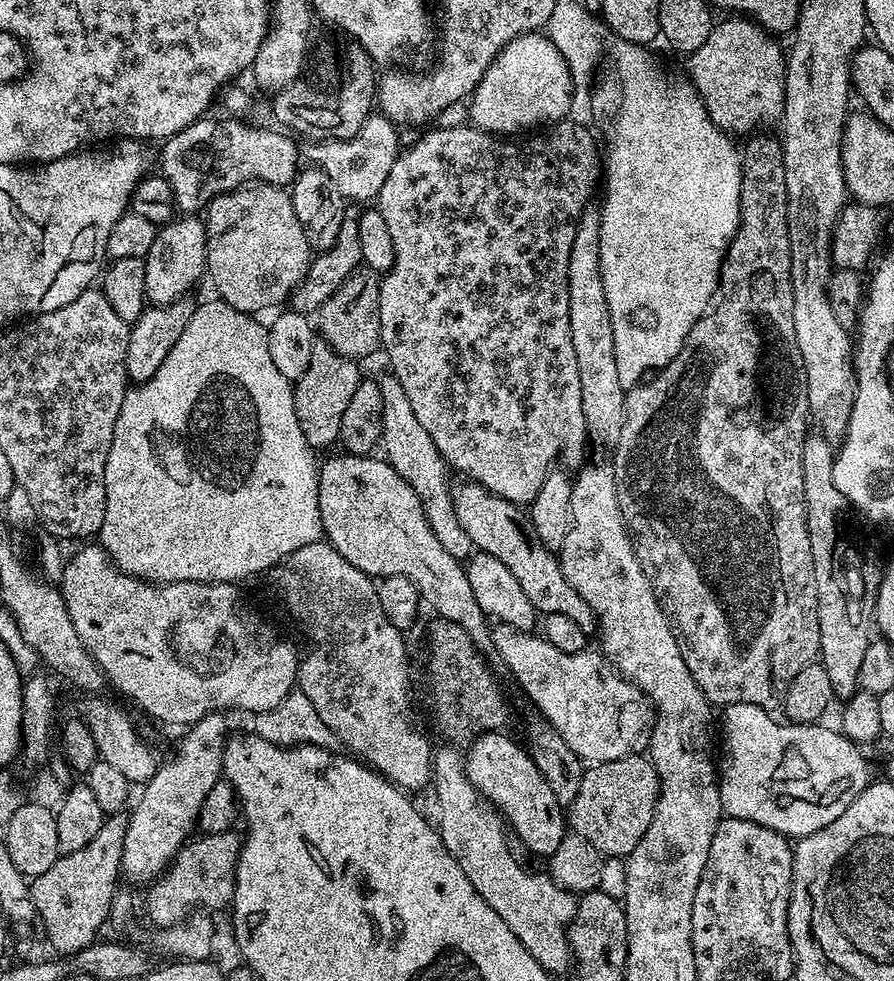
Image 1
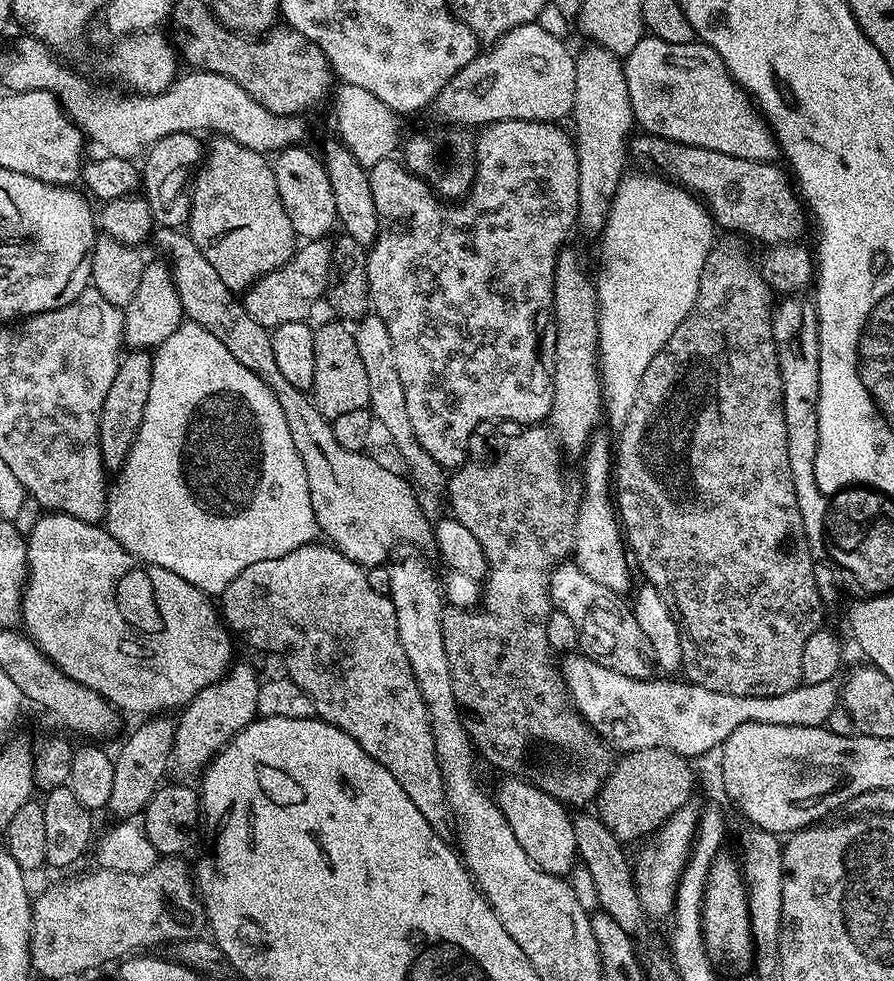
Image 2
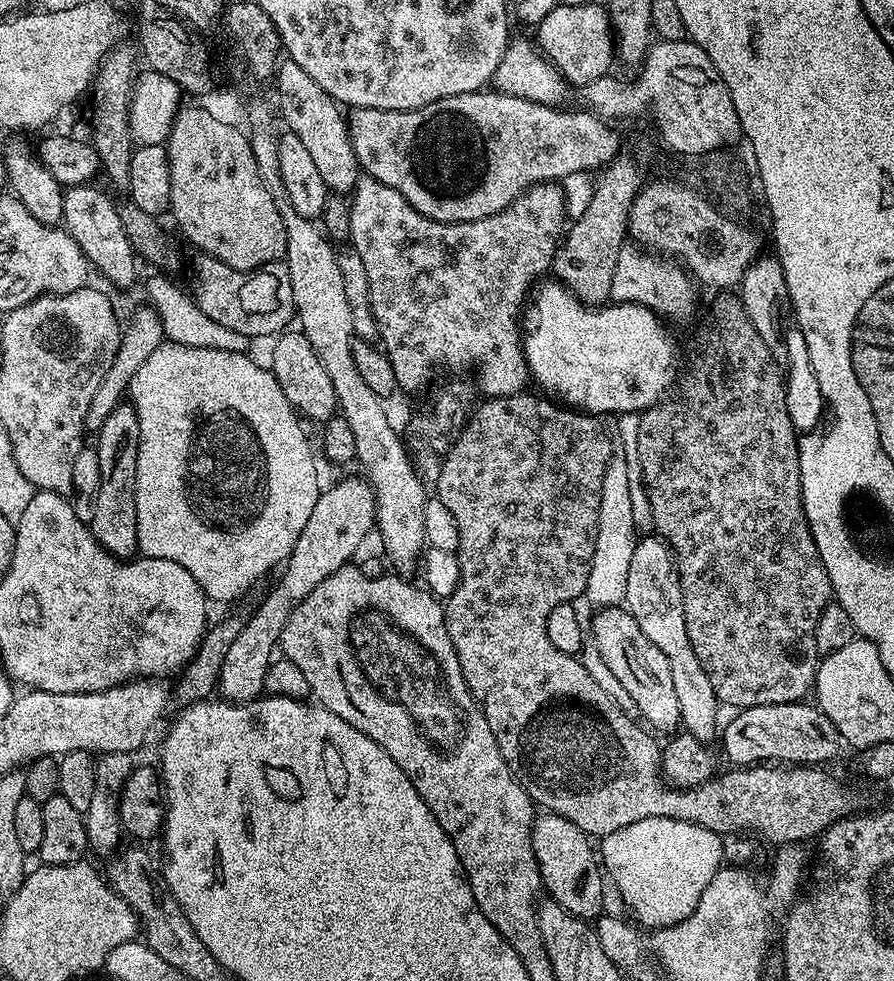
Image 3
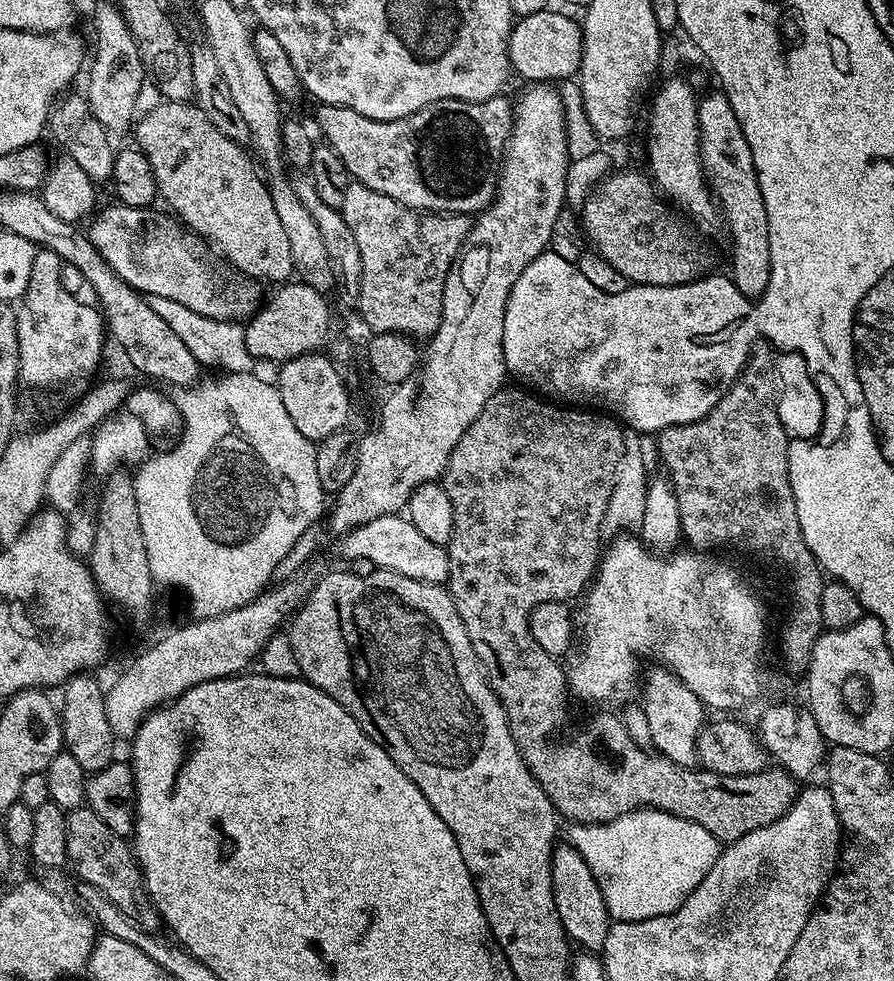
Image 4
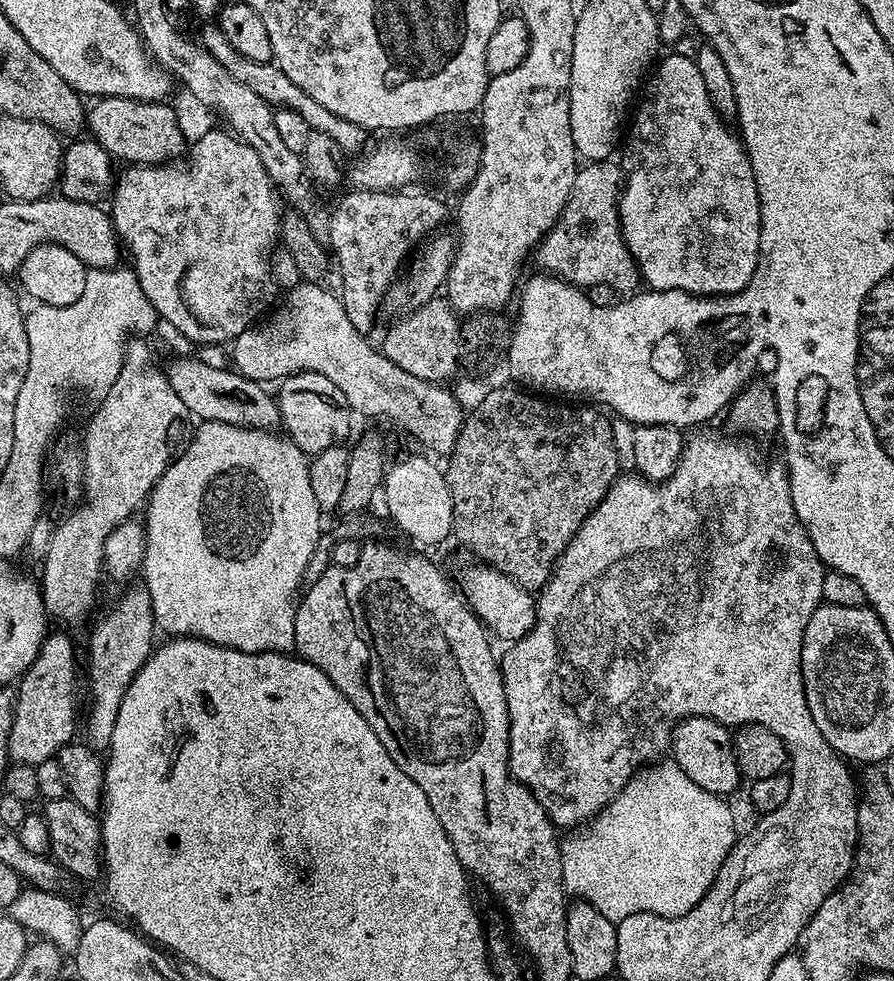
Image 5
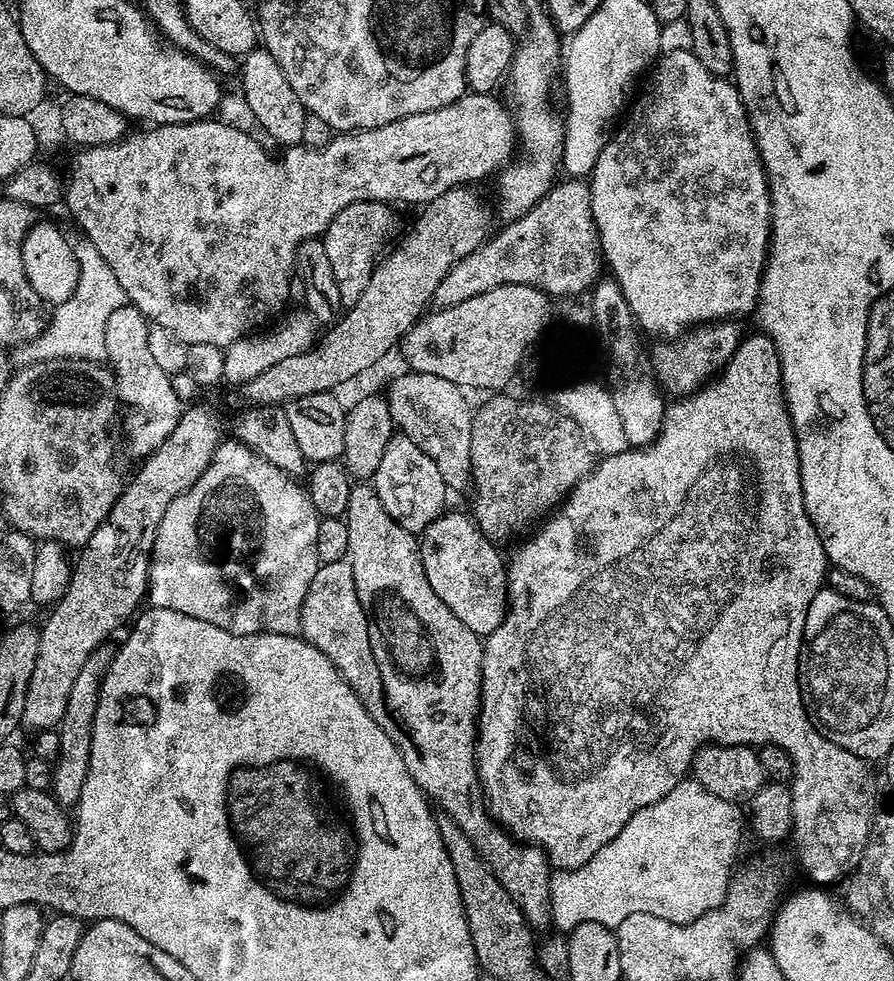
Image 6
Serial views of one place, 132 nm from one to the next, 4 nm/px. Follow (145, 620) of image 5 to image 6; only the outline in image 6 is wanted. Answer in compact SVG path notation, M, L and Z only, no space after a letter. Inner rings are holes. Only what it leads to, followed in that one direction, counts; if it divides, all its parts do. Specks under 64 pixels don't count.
M101 646L86 658L86 666L82 666L82 674L74 678L74 686L70 686L70 699L66 701L66 714L62 714L58 725L58 759L52 764L53 798L66 810L75 809L80 803L82 786L86 786L86 774L90 766L90 738L94 730L94 714L100 697L100 684L112 664L113 649Z

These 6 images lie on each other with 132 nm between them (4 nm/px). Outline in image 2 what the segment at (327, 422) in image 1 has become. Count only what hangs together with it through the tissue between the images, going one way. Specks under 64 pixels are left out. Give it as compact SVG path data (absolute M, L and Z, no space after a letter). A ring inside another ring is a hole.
M332 318L329 324L317 327L314 331L314 382L310 397L318 412L328 421L337 420L350 410L368 408L370 377L366 374L362 357L358 355L356 333L339 319Z

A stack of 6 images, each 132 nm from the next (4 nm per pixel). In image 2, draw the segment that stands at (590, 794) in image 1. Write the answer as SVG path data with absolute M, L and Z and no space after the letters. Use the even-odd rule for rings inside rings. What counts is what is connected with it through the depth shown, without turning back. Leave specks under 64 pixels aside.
M643 748L637 752L626 752L612 765L612 772L604 779L600 795L594 801L600 821L614 833L621 842L636 840L639 836L649 837L662 827L678 810L689 807L692 796L692 768L689 757L669 748Z

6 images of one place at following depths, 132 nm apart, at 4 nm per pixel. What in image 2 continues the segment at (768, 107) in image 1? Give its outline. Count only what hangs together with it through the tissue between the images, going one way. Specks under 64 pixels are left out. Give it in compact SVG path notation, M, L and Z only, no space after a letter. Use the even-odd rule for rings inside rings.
M648 34L643 40L638 42L638 46L634 46L634 50L630 50L630 54L623 61L624 73L626 74L626 90L630 90L630 106L632 107L632 119L637 125L640 124L645 133L661 136L667 140L677 140L683 144L690 146L698 146L699 148L709 148L710 150L718 150L722 154L734 154L734 158L746 158L747 160L764 160L764 132L766 136L766 125L763 116L760 115L757 105L751 96L732 79L730 73L726 70L726 66L722 62L719 54L709 46L709 44L701 44L693 42L690 44L667 44L662 42L662 38Z

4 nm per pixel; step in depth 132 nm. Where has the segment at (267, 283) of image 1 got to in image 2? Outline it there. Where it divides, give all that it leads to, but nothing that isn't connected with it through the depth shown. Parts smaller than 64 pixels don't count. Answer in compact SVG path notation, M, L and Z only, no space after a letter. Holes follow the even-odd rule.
M220 134L215 139L212 145L207 145L202 163L190 184L192 201L186 232L230 291L240 294L255 280L261 280L291 260L296 255L298 237L294 226L290 226L290 218L286 218L286 206L282 206L282 198L278 198L276 169L269 157L234 142L228 136Z

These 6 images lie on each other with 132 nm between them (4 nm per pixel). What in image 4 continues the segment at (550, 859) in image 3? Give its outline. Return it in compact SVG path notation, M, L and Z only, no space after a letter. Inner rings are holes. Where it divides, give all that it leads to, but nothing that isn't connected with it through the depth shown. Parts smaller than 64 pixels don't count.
M560 842L552 849L552 893L558 918L569 941L573 945L580 944L576 946L584 950L603 949L610 927L606 898L602 898L602 890L598 890L598 882L594 882L586 858L582 858L571 843Z

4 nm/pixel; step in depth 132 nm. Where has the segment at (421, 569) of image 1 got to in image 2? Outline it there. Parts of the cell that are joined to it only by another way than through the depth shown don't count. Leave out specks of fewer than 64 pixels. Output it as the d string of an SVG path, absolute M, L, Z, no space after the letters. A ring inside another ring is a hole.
M157 227L153 231L152 242L164 254L163 257L172 258L171 277L183 315L191 323L209 330L236 361L258 374L270 386L306 470L317 529L329 537L326 537L329 543L365 570L381 567L400 543L429 545L434 538L434 528L412 490L413 485L402 474L401 477L369 454L346 450L339 445L331 421L318 412L307 393L298 390L283 377L275 361L271 331L250 317L243 301L230 291L191 236L179 229Z

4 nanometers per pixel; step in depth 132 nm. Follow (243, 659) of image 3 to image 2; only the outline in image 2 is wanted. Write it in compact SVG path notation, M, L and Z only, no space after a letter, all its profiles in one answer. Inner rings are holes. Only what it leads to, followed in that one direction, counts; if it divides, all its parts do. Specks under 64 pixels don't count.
M233 663L227 674L218 682L203 688L199 694L184 705L176 720L176 734L174 736L174 746L172 747L171 763L180 768L189 768L190 771L199 773L208 767L218 753L223 750L232 739L248 727L258 716L258 690L260 689L261 677L256 677L256 672L248 664Z

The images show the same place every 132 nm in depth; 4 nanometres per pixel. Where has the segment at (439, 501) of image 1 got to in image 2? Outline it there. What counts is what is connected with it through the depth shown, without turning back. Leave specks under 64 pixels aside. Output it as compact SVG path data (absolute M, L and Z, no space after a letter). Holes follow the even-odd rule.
M365 314L360 317L354 331L358 355L362 357L366 374L370 377L368 408L375 423L379 427L381 424L388 431L388 436L392 439L397 454L404 459L404 464L408 467L409 473L407 472L407 475L417 485L420 483L424 488L436 488L440 484L441 487L446 480L445 473L440 464L434 462L434 458L430 458L430 454L426 454L426 450L414 438L414 426L410 426L410 414L406 414L406 394L402 391L402 381L398 375L398 362L394 358L394 342L390 342L390 330L386 330L386 322L382 322L382 318L375 314Z

